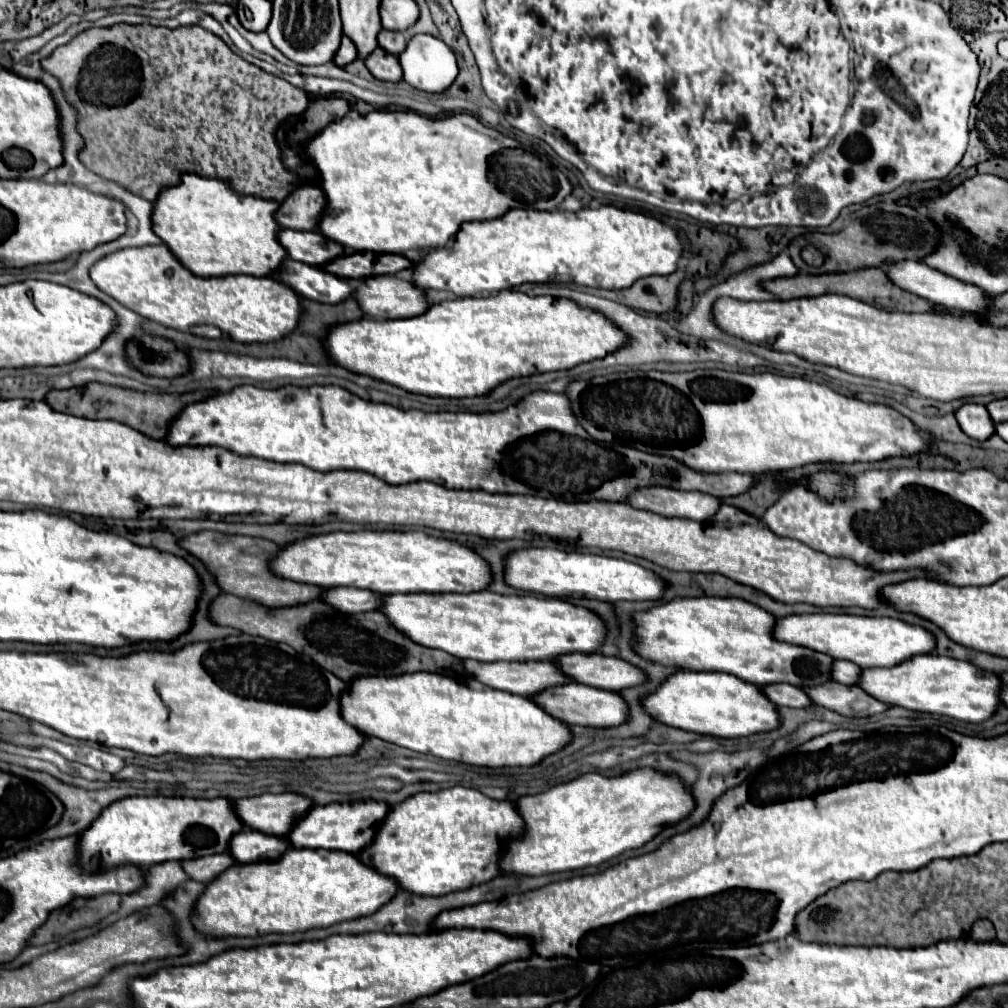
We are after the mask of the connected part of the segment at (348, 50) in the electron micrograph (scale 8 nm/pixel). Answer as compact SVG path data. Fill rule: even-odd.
M342 37L342 43L340 43L340 49L338 49L336 57L334 57L334 63L338 67L346 67L348 63L352 63L356 59L356 55L358 53L356 53L356 47L352 45L352 41L348 37Z

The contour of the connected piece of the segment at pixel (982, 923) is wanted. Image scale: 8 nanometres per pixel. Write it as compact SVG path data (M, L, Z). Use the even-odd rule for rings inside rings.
M978 919L972 925L970 935L972 935L972 939L994 939L996 931L994 931L994 925L988 919Z

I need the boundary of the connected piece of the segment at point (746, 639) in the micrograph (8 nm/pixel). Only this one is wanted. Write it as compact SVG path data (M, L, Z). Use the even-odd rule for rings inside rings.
M732 597L674 599L634 615L636 649L642 657L666 667L690 671L722 671L754 685L790 683L796 687L816 687L832 681L834 659L792 643L774 639L776 617L762 607Z

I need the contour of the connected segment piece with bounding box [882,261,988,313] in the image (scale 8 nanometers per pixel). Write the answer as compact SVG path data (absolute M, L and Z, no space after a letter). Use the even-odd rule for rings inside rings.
M898 261L898 263L884 263L882 265L884 273L888 275L888 279L898 285L900 289L914 293L930 303L940 303L948 309L956 309L956 311L968 311L968 313L976 313L976 311L986 311L988 303L988 293L980 291L980 287L972 285L972 283L964 283L958 279L952 279L950 275L944 275L936 269L930 269L928 265L920 263L920 261Z

